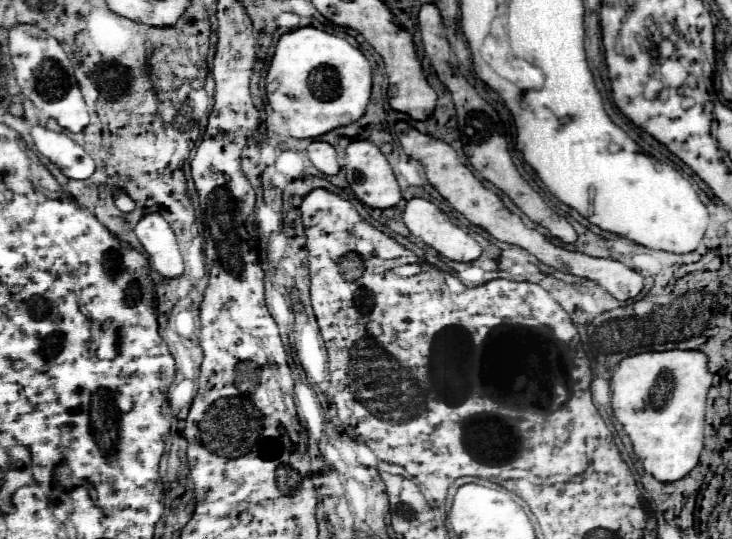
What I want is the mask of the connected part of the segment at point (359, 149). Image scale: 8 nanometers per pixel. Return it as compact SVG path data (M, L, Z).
M368 140L350 142L350 146L346 148L346 176L348 176L350 188L354 190L354 194L370 208L382 208L384 210L384 208L392 208L400 202L400 188L398 188L398 182L394 178L394 172L390 168L388 160Z

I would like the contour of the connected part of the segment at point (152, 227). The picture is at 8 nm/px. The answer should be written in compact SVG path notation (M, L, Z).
M146 214L134 228L140 244L150 256L150 266L164 278L178 278L184 272L176 236L160 214Z

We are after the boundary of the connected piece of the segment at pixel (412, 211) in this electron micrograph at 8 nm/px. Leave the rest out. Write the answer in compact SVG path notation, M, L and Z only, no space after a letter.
M412 198L406 204L406 210L404 210L404 224L408 226L412 236L420 238L426 246L434 248L438 254L446 256L448 260L454 260L454 262L474 262L474 260L480 258L480 252L482 252L480 244L470 234L466 234L464 230L454 226L450 222L450 218L436 204L432 204L430 200Z

